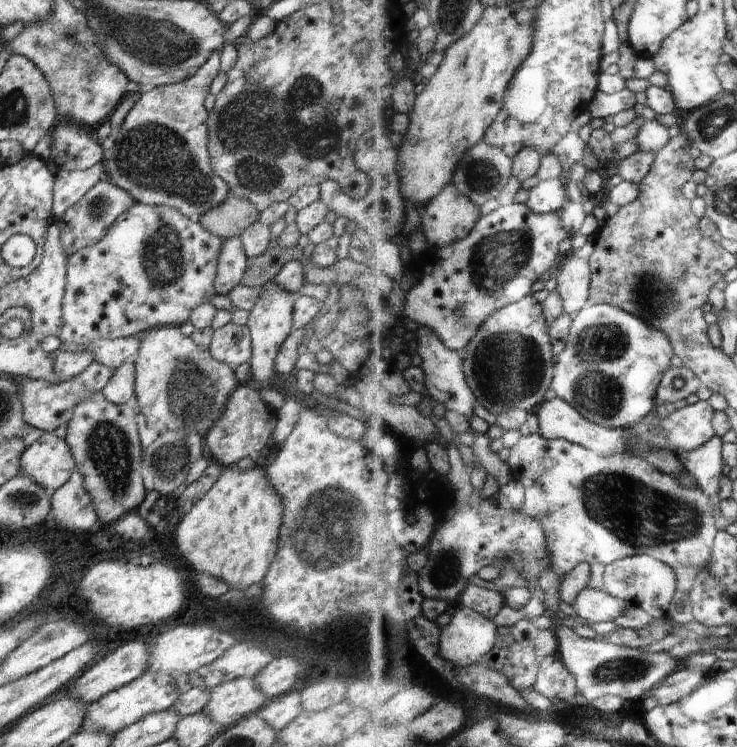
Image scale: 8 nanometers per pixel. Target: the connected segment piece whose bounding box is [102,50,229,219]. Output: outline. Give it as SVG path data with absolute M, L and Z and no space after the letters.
M216 51L196 71L194 76L166 86L146 91L128 111L119 129L114 133L114 146L104 154L102 163L108 180L124 189L136 203L166 205L179 210L188 218L197 219L204 212L217 207L229 193L228 185L213 173L208 152L208 111L204 100L210 92L213 78L220 72L220 51Z

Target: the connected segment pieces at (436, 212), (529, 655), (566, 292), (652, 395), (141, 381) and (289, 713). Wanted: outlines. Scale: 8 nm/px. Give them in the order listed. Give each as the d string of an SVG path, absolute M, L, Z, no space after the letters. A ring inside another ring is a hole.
M452 186L430 202L424 214L424 230L430 242L450 246L470 236L480 216L480 206Z
M528 619L513 626L502 627L498 646L490 654L486 654L486 660L482 660L482 664L496 672L504 670L502 674L508 676L510 682L520 690L534 688L540 672L540 660L536 654L538 636L540 629L528 622Z
M570 258L558 276L560 294L568 314L580 312L590 298L590 266L586 260Z
M611 304L590 306L574 320L568 348L558 358L552 394L566 399L592 422L628 428L644 422L656 408L660 382L676 354L669 334L646 319Z
M158 326L137 335L140 339L140 350L135 359L135 396L139 402L141 421L154 426L158 434L168 430L184 430L206 436L206 432L214 426L228 402L230 395L239 383L235 372L228 364L217 361L209 349L200 348L190 337L180 332L180 326Z
M290 692L271 698L256 714L275 731L279 731L286 728L302 711L301 694Z

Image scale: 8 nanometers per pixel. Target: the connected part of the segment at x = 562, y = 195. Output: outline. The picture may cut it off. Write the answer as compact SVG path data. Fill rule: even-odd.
M566 178L542 180L532 190L530 208L538 210L538 214L548 214L548 212L560 212L560 210L564 210L566 202L568 202L564 180Z

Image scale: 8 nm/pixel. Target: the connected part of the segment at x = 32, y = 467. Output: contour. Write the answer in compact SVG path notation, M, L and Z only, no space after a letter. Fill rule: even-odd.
M44 433L20 457L20 473L32 476L47 492L66 484L75 470L75 460L64 438Z

